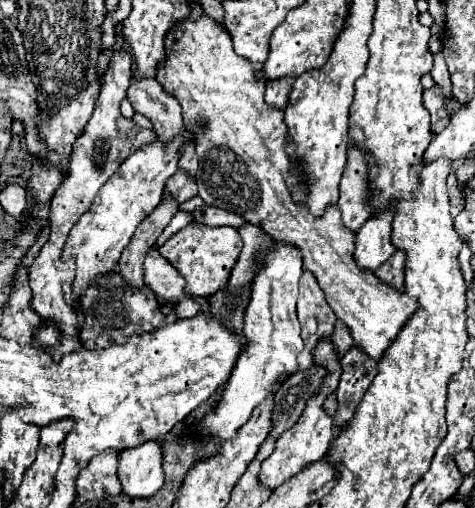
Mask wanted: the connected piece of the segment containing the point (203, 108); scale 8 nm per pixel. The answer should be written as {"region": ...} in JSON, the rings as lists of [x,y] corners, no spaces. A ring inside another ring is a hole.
{"region":[[[209,16],[199,20],[183,20],[183,24],[177,24],[169,30],[165,42],[167,60],[159,66],[157,80],[167,94],[177,98],[183,108],[185,128],[195,136],[199,156],[199,172],[195,178],[199,184],[199,196],[209,206],[219,206],[243,216],[247,222],[263,228],[271,238],[283,240],[285,244],[295,244],[303,252],[303,268],[315,274],[329,306],[333,308],[335,316],[349,326],[355,344],[363,348],[373,360],[381,360],[385,348],[391,346],[403,324],[407,324],[407,316],[415,312],[415,298],[407,296],[405,292],[395,292],[391,284],[381,284],[381,280],[375,280],[375,272],[363,272],[363,268],[357,268],[353,256],[355,232],[347,232],[347,228],[343,228],[339,208],[335,204],[327,206],[323,216],[311,216],[307,206],[299,206],[295,200],[291,200],[287,176],[293,172],[297,162],[285,152],[285,134],[289,130],[283,122],[283,110],[269,108],[269,104],[263,100],[265,84],[263,80],[255,80],[255,72],[259,72],[263,66],[243,60],[243,56],[235,54],[229,32]]]}

